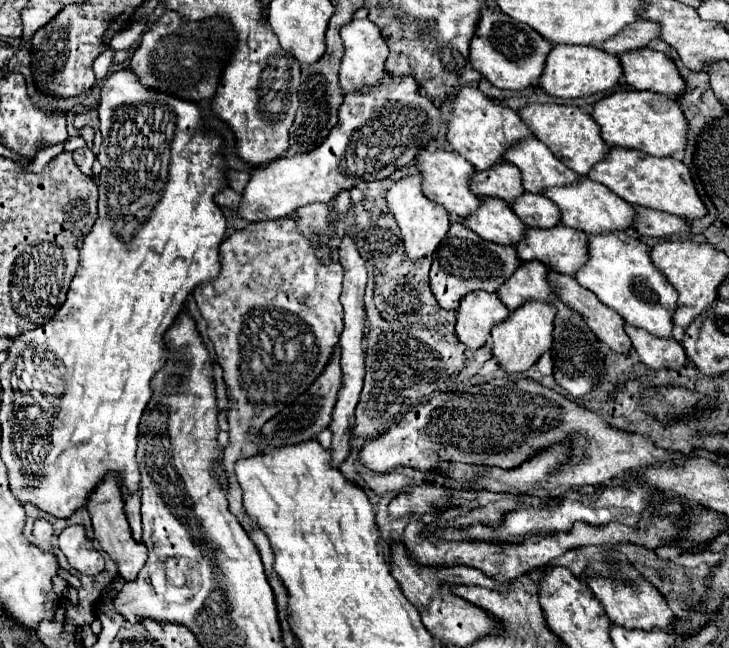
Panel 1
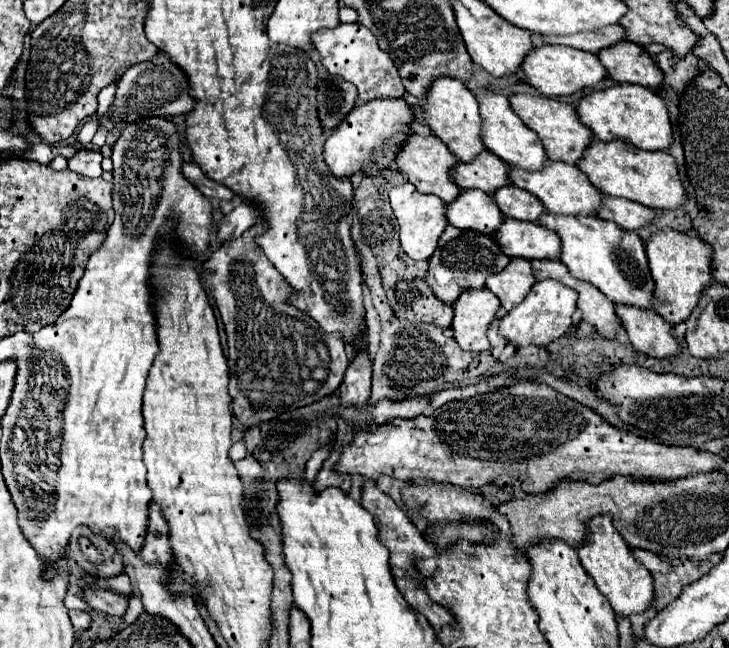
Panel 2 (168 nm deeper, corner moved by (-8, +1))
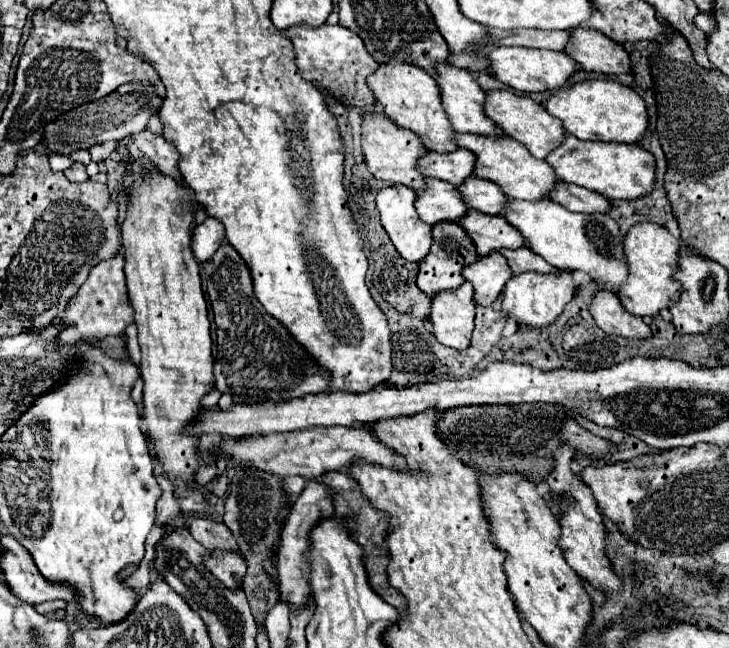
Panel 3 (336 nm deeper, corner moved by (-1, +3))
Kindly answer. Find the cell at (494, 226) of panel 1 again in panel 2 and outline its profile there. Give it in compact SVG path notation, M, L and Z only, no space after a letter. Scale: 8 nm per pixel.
M462 189L452 203L446 203L444 217L458 229L472 229L486 235L492 235L504 221L494 199L480 189Z

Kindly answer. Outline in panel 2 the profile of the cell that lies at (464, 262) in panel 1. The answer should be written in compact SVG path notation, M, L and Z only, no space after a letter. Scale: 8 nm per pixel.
M448 225L444 233L440 235L436 251L430 257L430 269L426 275L426 283L430 285L430 289L440 301L452 305L456 297L460 295L460 291L482 289L486 277L496 271L502 271L508 265L508 261L510 257L506 257L500 251L498 243L490 235L476 233L476 231L464 231L464 229L456 229Z

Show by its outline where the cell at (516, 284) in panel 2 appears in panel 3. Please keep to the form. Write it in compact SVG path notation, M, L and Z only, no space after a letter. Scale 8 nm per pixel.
M501 253L481 257L481 261L465 267L463 271L465 279L473 283L477 305L491 305L503 291L505 283L513 277L507 259Z

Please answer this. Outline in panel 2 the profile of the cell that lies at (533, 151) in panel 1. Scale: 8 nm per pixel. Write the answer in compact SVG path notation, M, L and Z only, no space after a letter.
M488 91L488 93L478 95L478 103L480 103L480 115L482 115L480 137L482 137L482 143L486 143L484 147L506 163L524 167L526 171L538 171L544 165L544 159L548 159L546 151L544 151L538 135L532 135L532 129L524 127L524 123L518 119L518 115L514 115L508 99L504 95Z

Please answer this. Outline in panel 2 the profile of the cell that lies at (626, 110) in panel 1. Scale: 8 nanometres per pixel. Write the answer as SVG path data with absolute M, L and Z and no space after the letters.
M614 85L582 97L576 113L600 141L620 139L644 151L664 151L672 145L672 125L668 119L666 103L648 87L642 85Z

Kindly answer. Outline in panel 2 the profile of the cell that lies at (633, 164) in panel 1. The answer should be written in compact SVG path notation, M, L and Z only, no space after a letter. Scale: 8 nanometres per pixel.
M594 139L576 167L584 171L588 181L604 195L624 197L652 209L678 209L686 203L686 193L680 183L676 161L666 151L642 151L624 141L604 143L600 139Z

